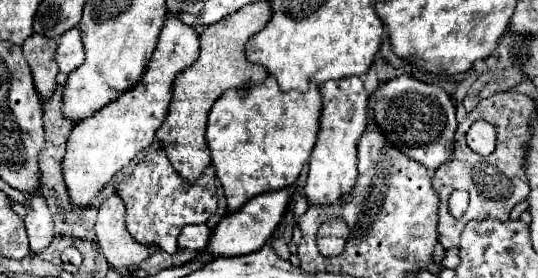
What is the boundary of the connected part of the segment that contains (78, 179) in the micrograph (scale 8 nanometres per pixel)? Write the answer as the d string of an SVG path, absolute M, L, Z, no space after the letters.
M177 16L165 20L157 48L147 64L141 80L123 92L117 100L95 112L91 118L77 122L67 142L67 154L63 160L63 178L67 182L71 204L79 212L87 208L99 194L99 190L111 182L111 178L127 166L139 152L147 150L155 140L155 132L165 120L167 106L171 102L171 86L179 72L189 68L199 58L199 34L193 26L183 24Z

